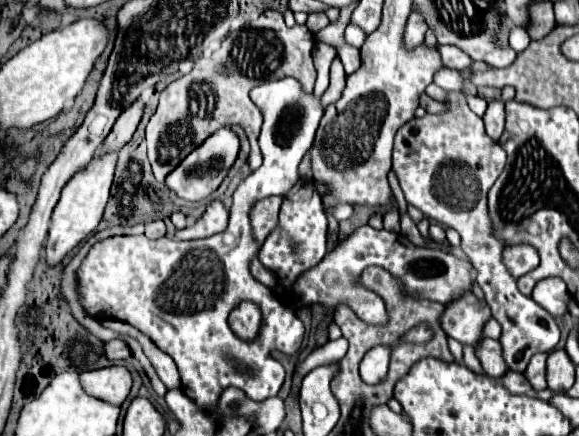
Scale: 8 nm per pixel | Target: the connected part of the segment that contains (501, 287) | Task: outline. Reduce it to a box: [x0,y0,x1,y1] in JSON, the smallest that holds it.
[392,92,560,372]

